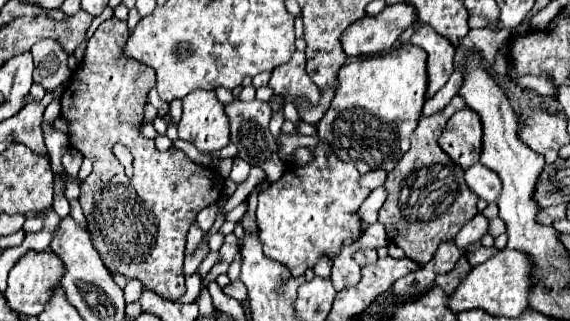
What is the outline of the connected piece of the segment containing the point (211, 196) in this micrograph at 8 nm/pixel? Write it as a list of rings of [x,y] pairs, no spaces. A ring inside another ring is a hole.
[[[116,17],[104,21],[96,33],[88,41],[88,51],[78,69],[74,71],[60,103],[62,103],[62,117],[70,123],[70,145],[76,147],[84,157],[90,157],[94,163],[94,171],[82,183],[80,205],[88,219],[88,229],[92,235],[92,243],[106,261],[110,271],[120,271],[126,279],[140,279],[146,289],[154,291],[162,299],[180,299],[184,295],[184,249],[186,249],[186,233],[196,219],[198,211],[218,203],[222,195],[224,177],[212,169],[202,167],[188,159],[188,155],[176,147],[168,151],[158,151],[152,139],[142,137],[139,127],[144,122],[144,106],[146,93],[154,87],[154,71],[140,61],[128,59],[122,51],[128,41],[128,27],[126,21],[118,21]],[[116,143],[124,143],[134,157],[134,175],[128,179],[124,175],[124,167],[112,153]]]

